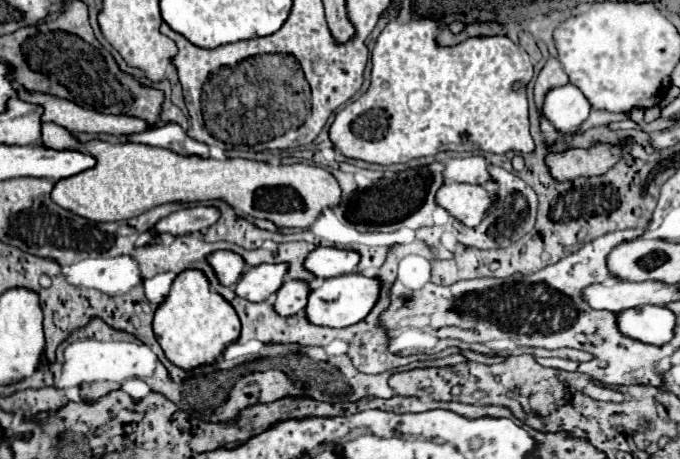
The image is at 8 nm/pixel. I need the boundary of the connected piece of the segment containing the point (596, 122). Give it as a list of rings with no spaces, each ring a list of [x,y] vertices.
[[[592,110],[588,118],[581,124],[581,128],[575,134],[581,134],[581,132],[585,132],[588,128],[623,121],[626,118],[629,118],[629,115],[626,113],[616,114],[607,111]]]

